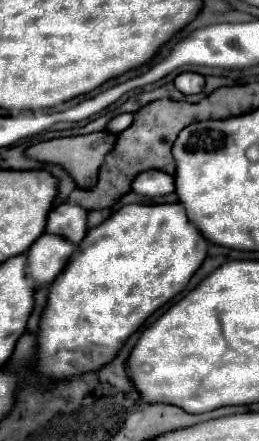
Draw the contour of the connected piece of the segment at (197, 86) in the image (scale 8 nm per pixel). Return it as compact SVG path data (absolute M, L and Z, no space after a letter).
M182 72L180 76L176 76L174 84L176 84L176 88L178 88L182 94L200 94L206 82L204 82L204 76L202 76L202 74Z

